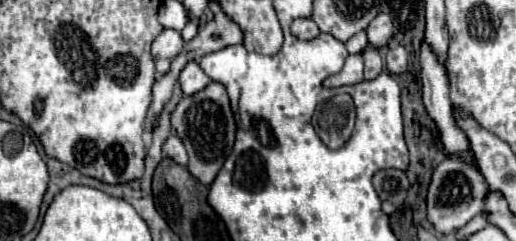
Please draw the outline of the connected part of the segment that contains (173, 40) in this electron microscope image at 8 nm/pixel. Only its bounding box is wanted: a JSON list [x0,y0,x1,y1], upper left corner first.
[152,28,184,76]

